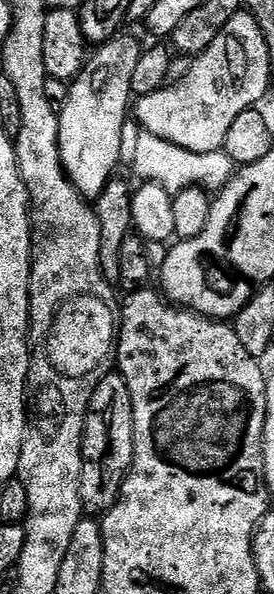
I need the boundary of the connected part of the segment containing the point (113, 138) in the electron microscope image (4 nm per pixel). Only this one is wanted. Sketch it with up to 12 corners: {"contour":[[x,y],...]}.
{"contour":[[118,34],[59,109],[65,174],[93,202],[121,160],[143,45]]}

